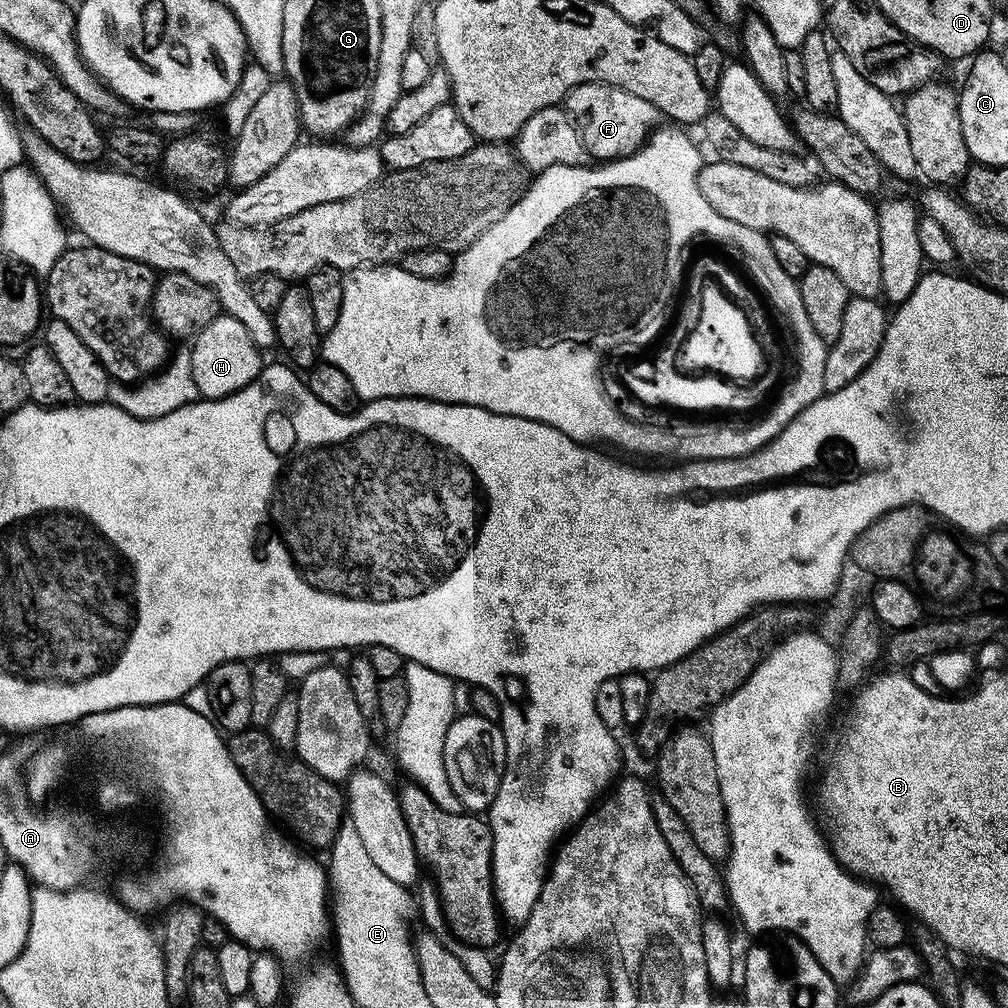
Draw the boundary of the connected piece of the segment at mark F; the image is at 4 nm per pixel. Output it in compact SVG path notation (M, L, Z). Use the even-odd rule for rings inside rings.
M579 84L576 88L569 90L562 101L562 107L575 124L585 153L591 159L593 156L593 161L596 162L619 160L623 156L631 155L648 139L650 133L657 127L656 119L661 119L662 116L659 109L651 105L650 102L610 84Z

